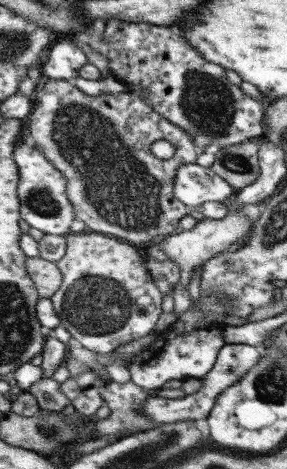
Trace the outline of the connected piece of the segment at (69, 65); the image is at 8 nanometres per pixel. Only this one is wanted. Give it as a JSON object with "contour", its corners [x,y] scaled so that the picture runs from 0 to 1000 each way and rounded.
{"contour":[[[261,75],[188,77],[171,96],[171,122],[136,147],[150,171],[223,168],[254,173],[275,143],[303,136],[289,109],[244,81]]]}

